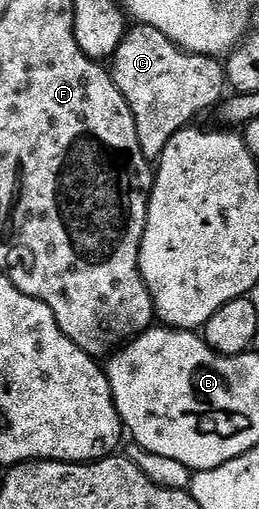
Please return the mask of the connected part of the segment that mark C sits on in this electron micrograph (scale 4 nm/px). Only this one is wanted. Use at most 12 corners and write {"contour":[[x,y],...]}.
{"contour":[[131,25],[112,63],[140,148],[168,140],[228,90],[217,57]]}

